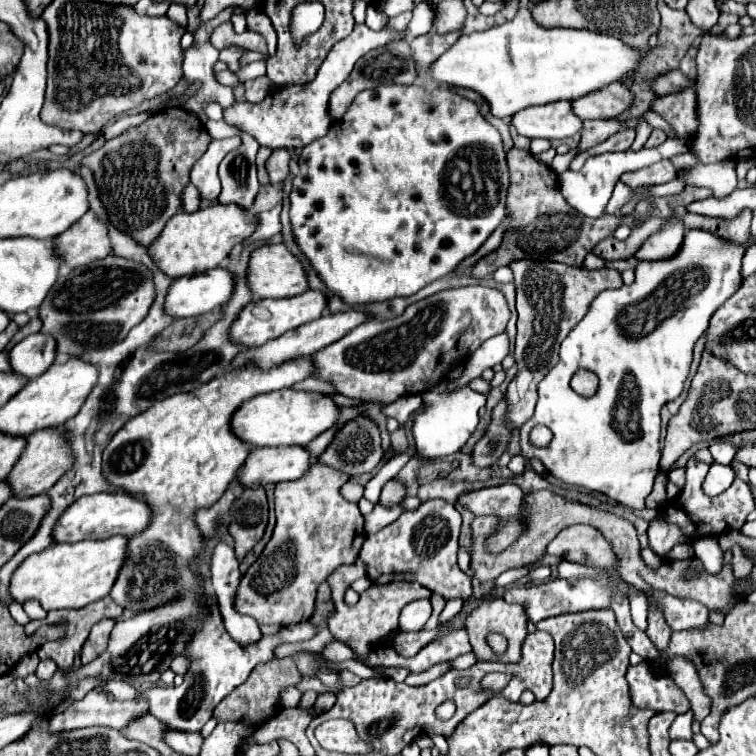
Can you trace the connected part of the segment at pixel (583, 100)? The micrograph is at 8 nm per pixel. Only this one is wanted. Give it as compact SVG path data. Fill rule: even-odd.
M615 82L605 86L605 90L595 90L595 94L585 94L581 98L575 98L573 112L583 120L587 118L609 120L619 116L625 108L629 108L631 100L633 100L631 92L619 82Z

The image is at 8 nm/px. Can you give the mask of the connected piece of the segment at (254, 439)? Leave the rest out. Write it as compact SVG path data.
M291 388L259 394L245 404L239 406L239 410L231 418L231 430L237 438L241 438L245 444L257 448L257 446L305 446L321 432L329 430L337 422L339 406L333 404L331 398L319 392L297 392Z

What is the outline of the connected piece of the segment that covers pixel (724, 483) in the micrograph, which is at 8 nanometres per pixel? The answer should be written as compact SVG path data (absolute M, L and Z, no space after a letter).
M711 464L709 468L709 474L705 478L705 484L703 484L703 490L709 494L709 496L717 496L721 492L725 492L735 480L735 470L733 466L723 466L723 464Z

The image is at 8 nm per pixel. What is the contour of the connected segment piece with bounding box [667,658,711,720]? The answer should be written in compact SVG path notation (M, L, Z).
M667 658L667 668L669 668L669 674L675 680L675 684L689 698L695 718L703 720L709 714L711 706L709 706L709 696L705 694L705 690L701 686L701 678L699 678L693 662L689 662L689 658Z

